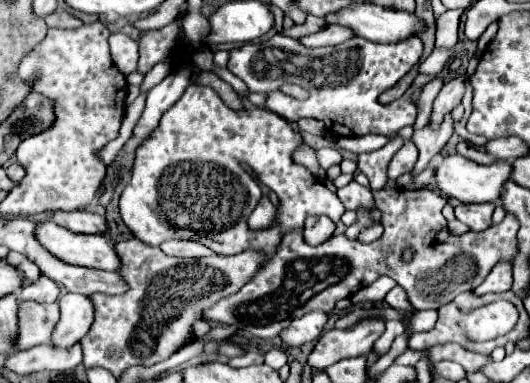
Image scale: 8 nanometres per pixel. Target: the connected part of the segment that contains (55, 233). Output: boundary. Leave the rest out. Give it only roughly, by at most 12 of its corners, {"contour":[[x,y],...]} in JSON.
{"contour":[[49,220],[37,238],[67,264],[99,270],[121,266],[115,240],[75,234]]}

